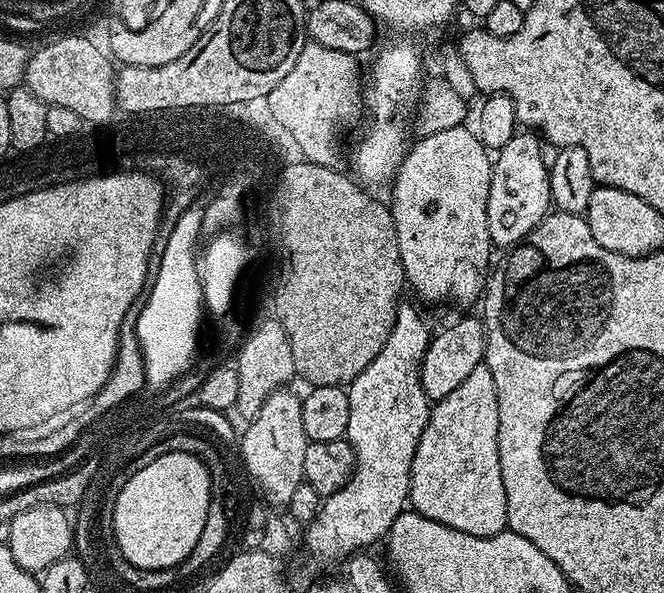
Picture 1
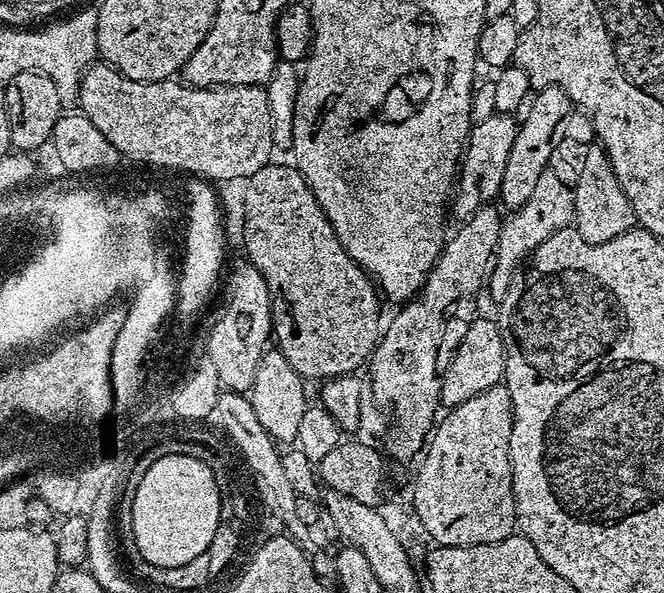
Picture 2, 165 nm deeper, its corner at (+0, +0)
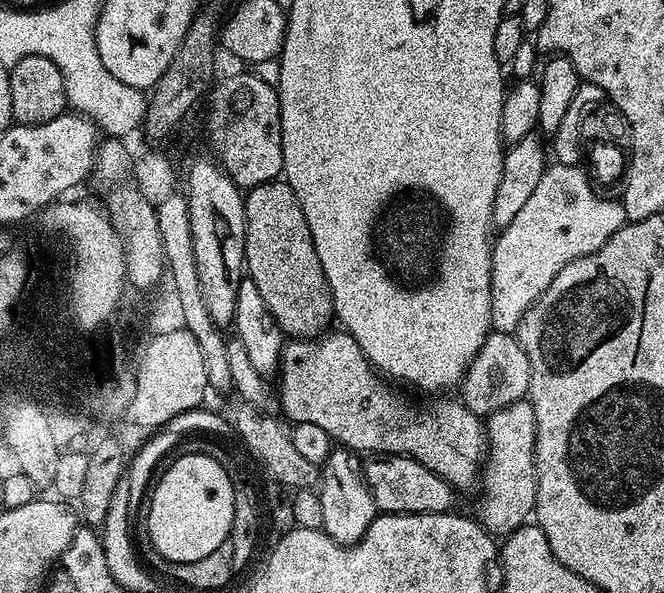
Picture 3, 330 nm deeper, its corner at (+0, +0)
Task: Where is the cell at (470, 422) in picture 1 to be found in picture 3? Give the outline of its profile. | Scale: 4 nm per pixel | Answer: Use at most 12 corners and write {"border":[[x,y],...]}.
{"border":[[527,399],[486,420],[484,501],[497,537],[536,506],[536,419]]}

